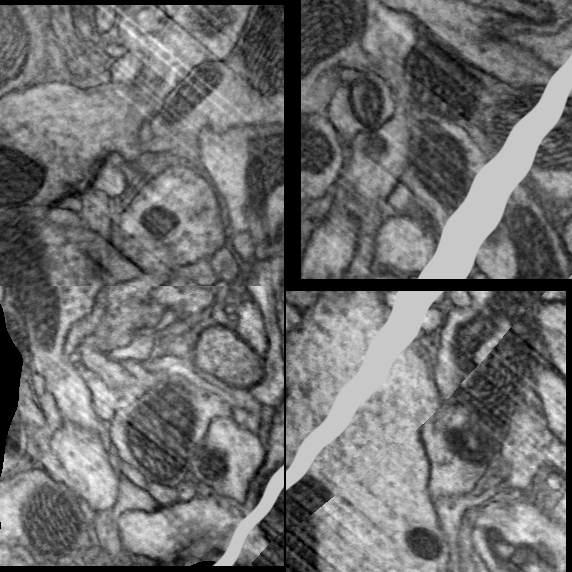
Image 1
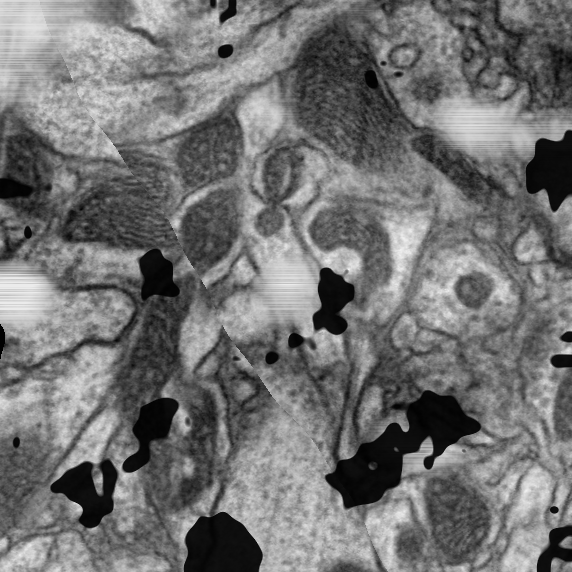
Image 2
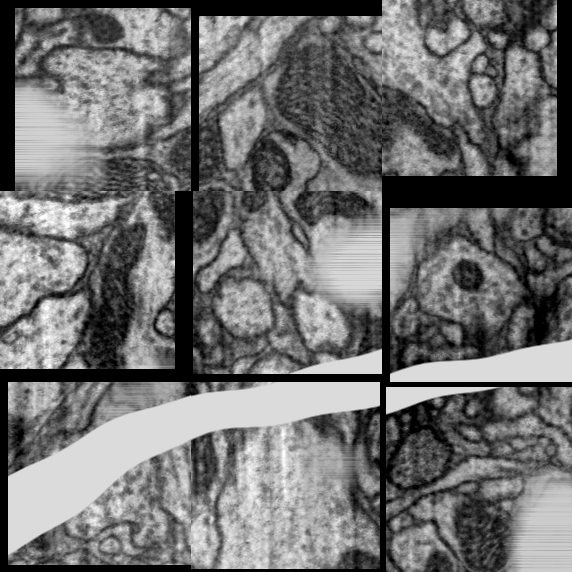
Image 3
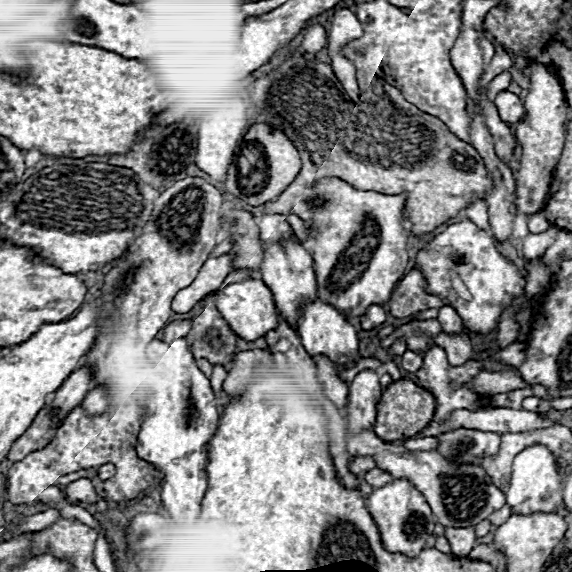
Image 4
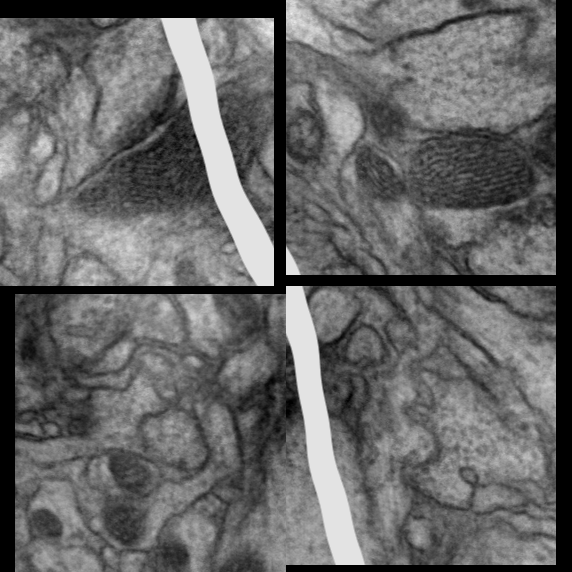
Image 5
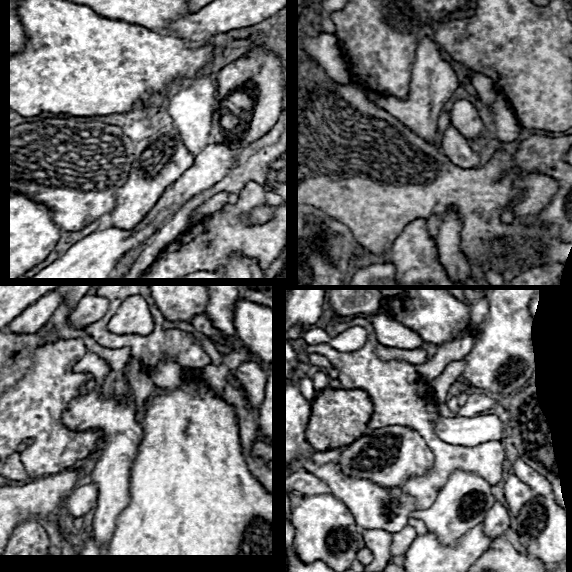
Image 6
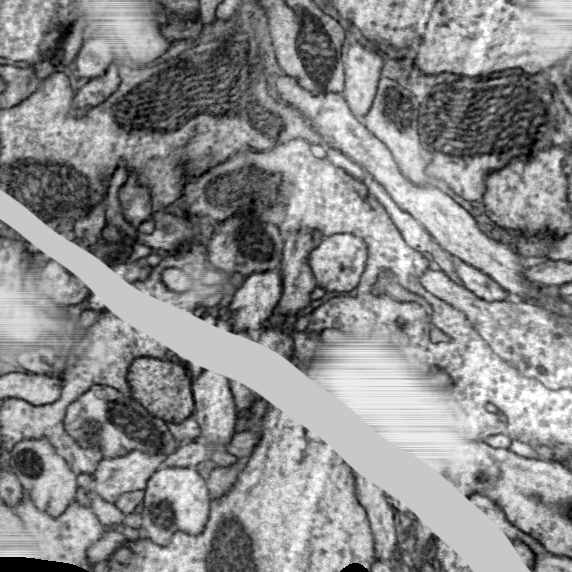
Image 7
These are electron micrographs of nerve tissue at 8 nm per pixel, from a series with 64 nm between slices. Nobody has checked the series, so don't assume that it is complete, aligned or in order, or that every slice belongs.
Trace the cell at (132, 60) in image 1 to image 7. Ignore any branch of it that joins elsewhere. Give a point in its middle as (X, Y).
(95, 56)

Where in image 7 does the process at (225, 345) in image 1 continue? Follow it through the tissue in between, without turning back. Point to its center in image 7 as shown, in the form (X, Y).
(163, 390)

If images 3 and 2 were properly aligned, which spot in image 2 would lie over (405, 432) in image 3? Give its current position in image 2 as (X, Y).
(387, 412)

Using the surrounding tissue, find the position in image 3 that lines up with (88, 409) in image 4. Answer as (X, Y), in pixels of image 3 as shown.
(119, 390)

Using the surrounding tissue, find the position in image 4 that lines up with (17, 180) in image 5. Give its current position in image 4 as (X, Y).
(537, 144)

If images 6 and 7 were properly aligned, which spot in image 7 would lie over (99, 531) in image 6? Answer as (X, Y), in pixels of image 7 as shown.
(388, 530)

